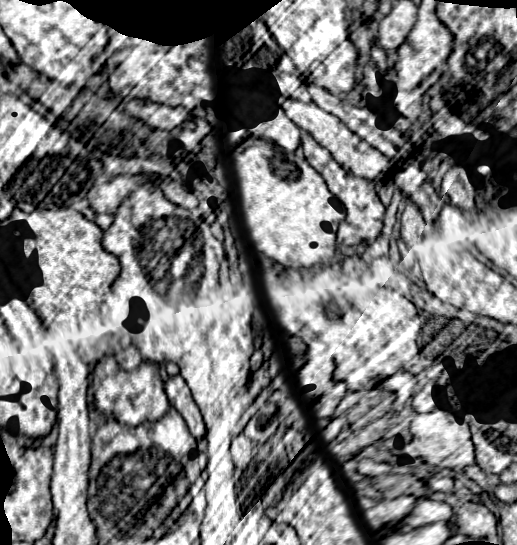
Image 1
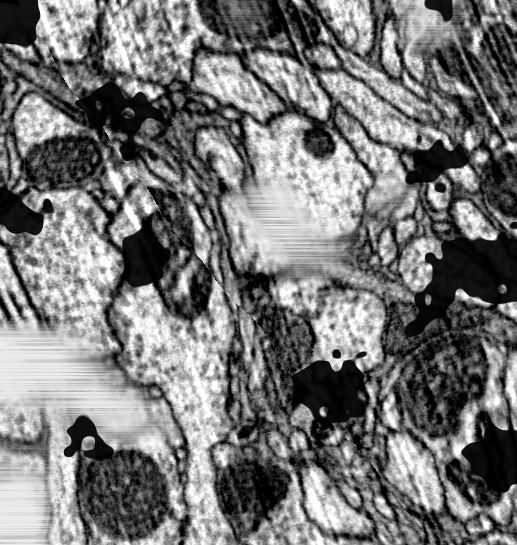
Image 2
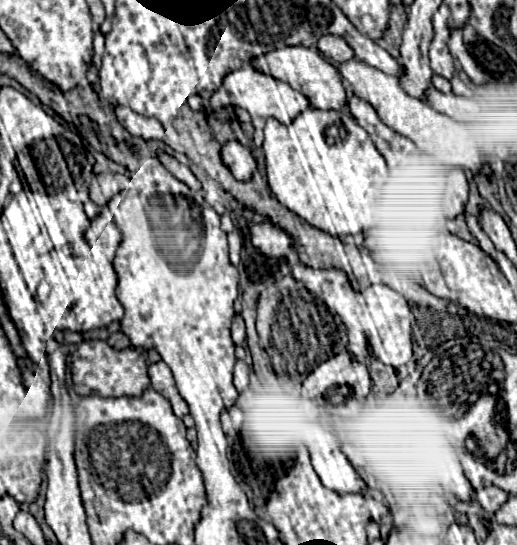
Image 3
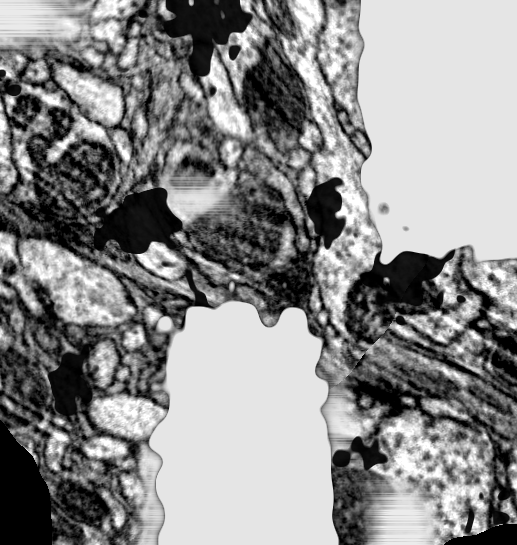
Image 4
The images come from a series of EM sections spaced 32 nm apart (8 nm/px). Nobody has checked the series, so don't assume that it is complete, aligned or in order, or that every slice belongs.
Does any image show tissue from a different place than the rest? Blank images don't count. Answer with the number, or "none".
none

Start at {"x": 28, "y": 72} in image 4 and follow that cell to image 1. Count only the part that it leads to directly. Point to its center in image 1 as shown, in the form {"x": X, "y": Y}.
{"x": 515, "y": 473}

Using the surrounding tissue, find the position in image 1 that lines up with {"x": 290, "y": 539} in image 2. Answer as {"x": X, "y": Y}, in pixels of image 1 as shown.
{"x": 311, "y": 511}

